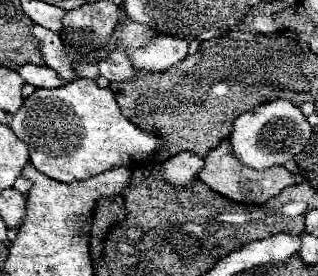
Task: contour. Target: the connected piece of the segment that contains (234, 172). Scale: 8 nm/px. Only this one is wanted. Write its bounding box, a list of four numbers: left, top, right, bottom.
[199,140,295,204]

